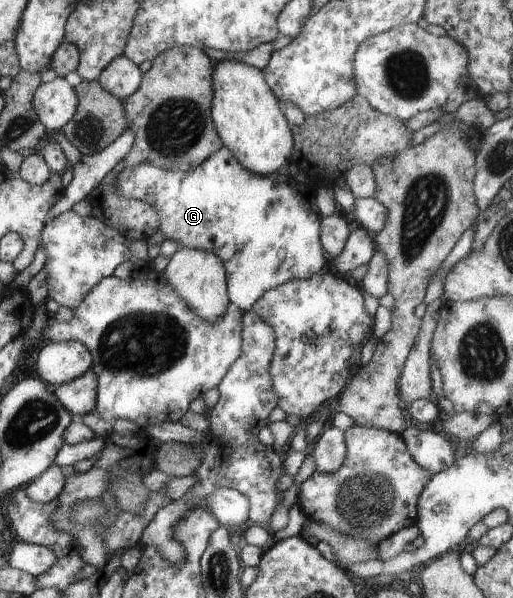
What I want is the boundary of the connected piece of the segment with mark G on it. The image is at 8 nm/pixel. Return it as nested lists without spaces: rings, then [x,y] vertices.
[[[225,145],[219,149],[219,151],[210,155],[203,163],[201,163],[201,165],[198,165],[191,171],[182,172],[179,170],[164,170],[152,163],[142,163],[133,168],[127,168],[121,171],[121,173],[117,175],[116,182],[117,185],[115,186],[115,189],[119,196],[123,196],[129,200],[133,199],[145,202],[157,209],[158,214],[160,215],[159,230],[165,234],[166,239],[176,239],[179,241],[179,248],[209,250],[210,252],[216,253],[221,258],[221,261],[224,261],[224,266],[227,272],[227,287],[230,303],[241,308],[244,312],[251,310],[256,304],[256,301],[260,297],[263,297],[263,294],[267,293],[270,289],[273,289],[290,279],[308,278],[313,274],[321,272],[321,268],[325,265],[325,262],[328,259],[320,240],[320,227],[323,217],[317,209],[317,204],[315,203],[309,185],[298,182],[294,177],[285,173],[285,171],[265,174],[264,176],[258,173],[253,173],[253,171],[247,169],[244,165],[241,165],[241,162]]]

